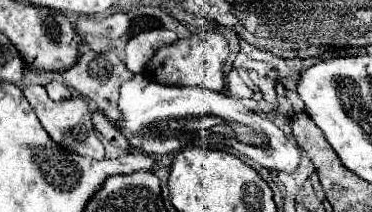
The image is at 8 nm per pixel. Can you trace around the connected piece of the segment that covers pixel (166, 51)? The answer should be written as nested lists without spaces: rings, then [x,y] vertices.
[[[208,31],[202,35],[194,35],[190,39],[178,39],[176,43],[162,47],[154,53],[146,67],[146,75],[150,75],[156,83],[164,85],[198,85],[210,91],[222,91],[224,87],[224,61],[228,57],[228,41],[218,31]]]

